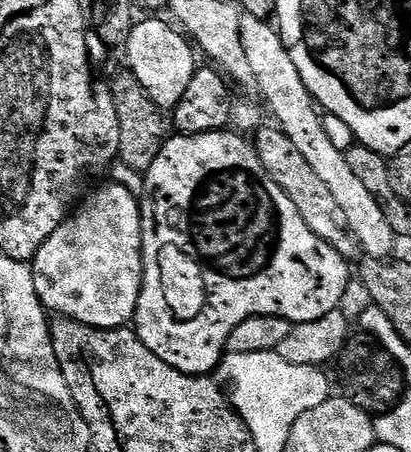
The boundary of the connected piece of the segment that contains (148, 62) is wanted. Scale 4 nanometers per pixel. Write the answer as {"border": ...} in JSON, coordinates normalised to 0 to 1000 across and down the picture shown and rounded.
{"border":[[[384,35],[358,40],[365,40],[358,49],[338,46],[324,60],[316,84],[304,97],[302,117],[316,135],[311,155],[331,168],[331,177],[341,177],[360,212],[370,212],[370,221],[387,239],[421,239],[433,232],[438,212],[457,204],[457,186],[477,153],[472,139],[477,111],[457,91],[455,77],[436,71],[421,55],[414,60],[409,51],[392,49]]]}

